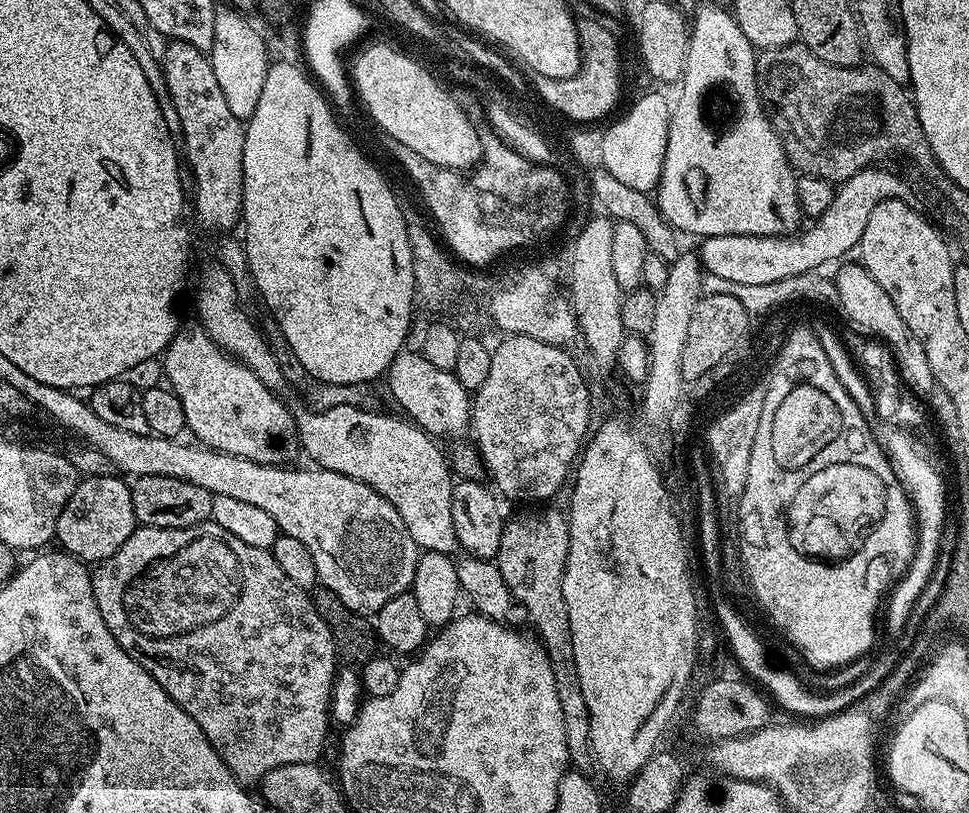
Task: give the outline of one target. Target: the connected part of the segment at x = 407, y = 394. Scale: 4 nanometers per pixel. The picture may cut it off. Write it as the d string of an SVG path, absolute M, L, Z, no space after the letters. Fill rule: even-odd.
M404 350L388 367L387 380L393 398L400 403L400 412L407 414L413 424L424 429L431 437L460 436L469 431L472 400L452 371L438 370L438 366L433 366L419 351Z

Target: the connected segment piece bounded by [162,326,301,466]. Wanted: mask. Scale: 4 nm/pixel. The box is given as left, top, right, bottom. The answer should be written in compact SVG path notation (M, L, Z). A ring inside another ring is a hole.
M181 327L168 343L162 353L164 365L164 380L167 387L172 389L173 394L182 402L182 414L186 414L186 428L189 433L193 432L205 448L214 452L225 452L246 458L250 462L259 464L287 465L301 451L300 439L297 436L293 409L280 401L277 393L269 390L262 378L254 374L240 360L224 352L213 340L204 333L203 328Z

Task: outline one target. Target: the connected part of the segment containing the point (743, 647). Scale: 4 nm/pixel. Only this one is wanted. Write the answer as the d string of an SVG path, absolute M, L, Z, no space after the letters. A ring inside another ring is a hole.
M724 608L721 610L720 628L724 631L724 636L728 639L728 644L732 647L732 652L736 655L737 662L749 672L747 675L767 693L771 703L777 709L780 707L782 711L789 712L792 715L789 717L792 718L807 718L809 721L813 721L833 716L839 712L846 712L849 708L859 705L861 703L859 700L863 696L870 695L872 691L875 693L890 671L889 662L887 663L884 660L876 658L873 659L872 668L866 671L866 674L862 674L862 678L858 678L853 685L846 686L844 689L834 690L827 694L817 694L803 685L794 672L789 671L784 666L775 668L768 661L768 656L764 653L763 642L748 629L747 622L734 609Z

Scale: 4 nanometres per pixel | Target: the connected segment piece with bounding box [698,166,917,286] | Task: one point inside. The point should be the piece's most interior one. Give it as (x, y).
(750, 260)

